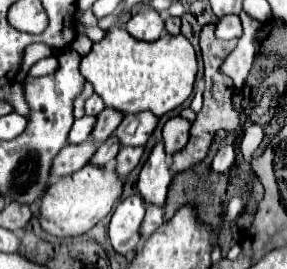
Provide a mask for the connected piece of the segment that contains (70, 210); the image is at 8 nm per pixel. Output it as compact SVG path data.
M110 162L108 166L86 164L82 170L62 176L58 182L48 186L48 190L40 200L42 204L40 224L48 234L58 238L80 236L88 232L94 224L98 224L102 218L106 218L106 214L110 214L114 204L120 200L122 190L124 182L118 178L114 162Z

